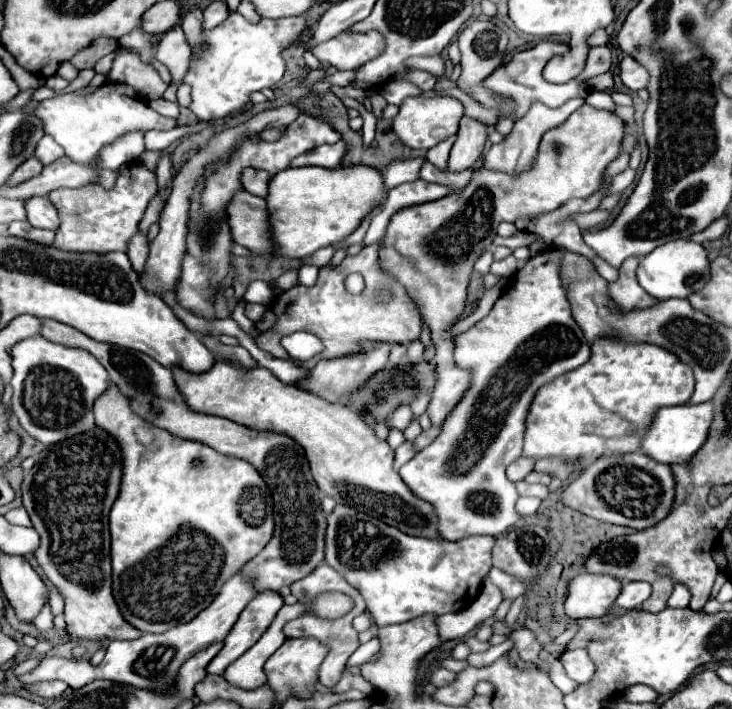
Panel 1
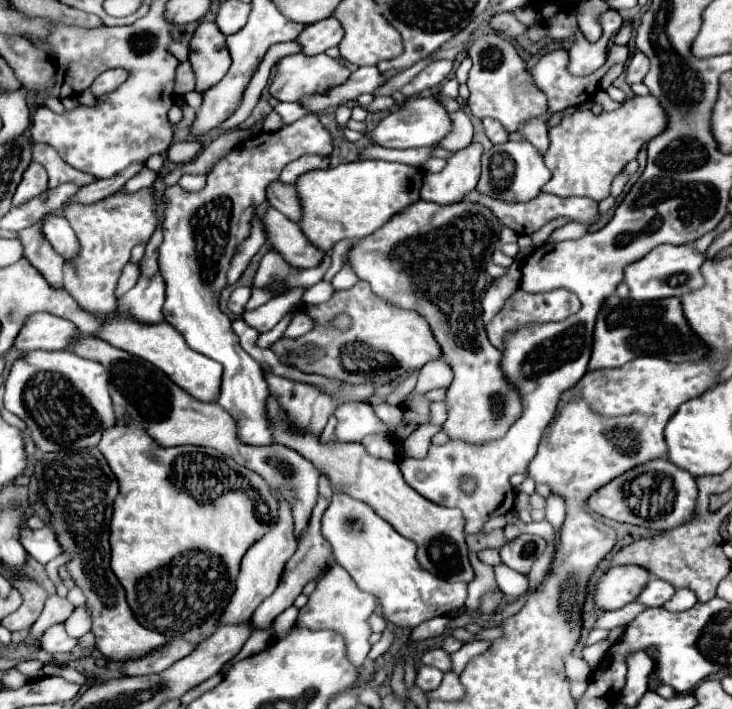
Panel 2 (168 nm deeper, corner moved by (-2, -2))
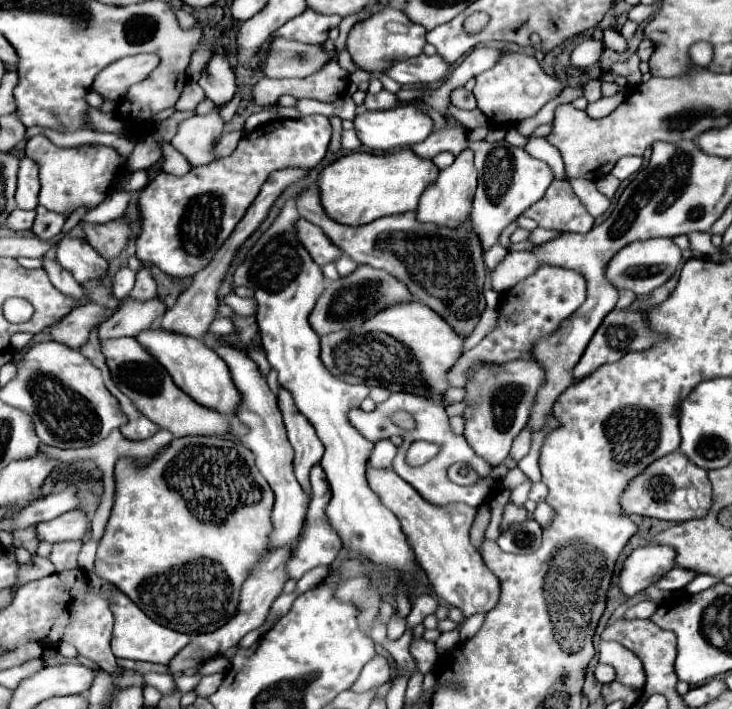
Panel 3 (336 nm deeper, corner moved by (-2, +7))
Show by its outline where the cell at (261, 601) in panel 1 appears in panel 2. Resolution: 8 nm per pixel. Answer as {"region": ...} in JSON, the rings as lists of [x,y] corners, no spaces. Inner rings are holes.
{"region":[[[318,497],[318,503],[316,503],[316,507],[314,507],[314,511],[312,511],[312,517],[310,517],[310,525],[308,525],[306,533],[302,535],[296,553],[288,559],[288,563],[286,563],[286,567],[284,567],[284,571],[282,571],[282,577],[280,577],[280,583],[278,583],[276,591],[274,591],[270,597],[266,597],[266,599],[256,607],[256,611],[254,611],[252,619],[250,619],[250,625],[252,625],[254,631],[258,631],[258,629],[268,629],[268,627],[272,625],[272,621],[274,621],[284,609],[288,609],[288,607],[294,603],[294,599],[302,593],[302,587],[304,587],[310,579],[316,579],[316,577],[326,569],[328,557],[330,557],[330,543],[322,537],[322,531],[320,531],[320,519],[322,519],[322,513],[326,511],[326,507],[328,507],[328,501],[326,501],[324,497]]]}

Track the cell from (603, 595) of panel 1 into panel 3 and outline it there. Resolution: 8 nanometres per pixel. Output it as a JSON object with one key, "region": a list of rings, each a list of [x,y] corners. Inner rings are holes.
{"region":[[[648,544],[636,548],[624,562],[620,572],[620,590],[634,596],[656,584],[666,572],[676,566],[676,552],[666,544]]]}

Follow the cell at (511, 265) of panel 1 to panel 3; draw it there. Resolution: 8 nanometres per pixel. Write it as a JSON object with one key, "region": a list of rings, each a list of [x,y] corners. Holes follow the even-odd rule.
{"region":[[[494,244],[494,248],[490,248],[488,254],[484,254],[486,268],[488,268],[488,270],[494,270],[494,268],[496,268],[504,258],[506,258],[506,254],[508,254],[506,248],[502,248],[500,244]]]}

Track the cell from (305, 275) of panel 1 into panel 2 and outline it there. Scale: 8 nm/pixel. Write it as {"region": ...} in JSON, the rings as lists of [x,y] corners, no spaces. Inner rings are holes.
{"region":[[[292,287],[292,289],[286,289],[282,295],[270,299],[266,305],[254,309],[254,311],[246,311],[242,315],[242,319],[250,325],[250,327],[256,327],[260,333],[264,331],[270,331],[286,313],[290,313],[302,299],[304,295],[304,287]]]}

